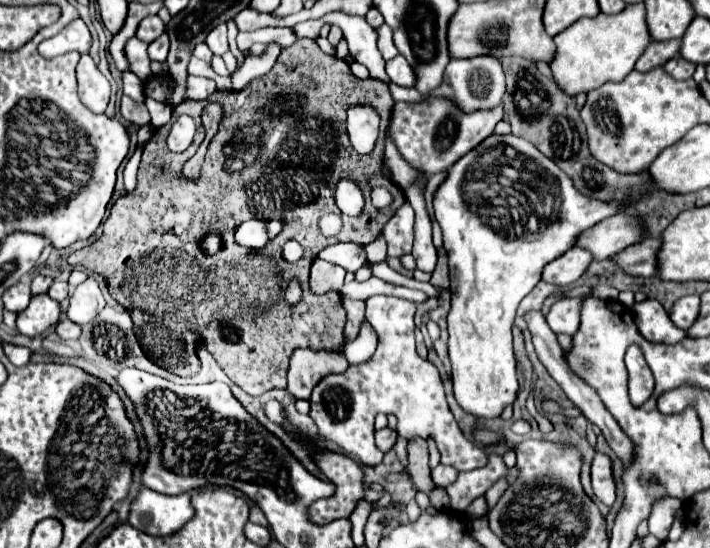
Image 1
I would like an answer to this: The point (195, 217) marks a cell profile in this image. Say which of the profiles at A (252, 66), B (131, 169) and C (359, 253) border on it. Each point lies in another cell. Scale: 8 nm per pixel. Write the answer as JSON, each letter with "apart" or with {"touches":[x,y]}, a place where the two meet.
{"A":{"touches":[261,75]},"B":{"touches":[137,171]},"C":{"touches":[341,241]}}

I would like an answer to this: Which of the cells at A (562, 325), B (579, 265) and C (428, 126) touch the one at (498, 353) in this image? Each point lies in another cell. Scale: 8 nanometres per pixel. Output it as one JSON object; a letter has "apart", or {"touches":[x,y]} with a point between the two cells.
{"A":"apart","B":{"touches":[555,259]},"C":{"touches":[470,150]}}

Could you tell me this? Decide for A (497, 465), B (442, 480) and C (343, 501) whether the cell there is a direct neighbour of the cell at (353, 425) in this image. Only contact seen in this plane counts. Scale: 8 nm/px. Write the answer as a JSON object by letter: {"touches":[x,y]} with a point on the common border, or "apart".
{"A":{"touches":[476,468]},"B":{"touches":[450,466]},"C":{"touches":[354,458]}}

